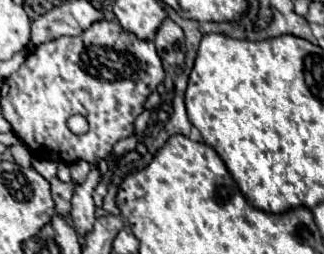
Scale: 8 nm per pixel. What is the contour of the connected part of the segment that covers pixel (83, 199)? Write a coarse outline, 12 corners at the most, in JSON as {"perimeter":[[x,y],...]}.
{"perimeter":[[98,165],[74,187],[70,219],[78,235],[92,229],[92,191],[102,175]]}

